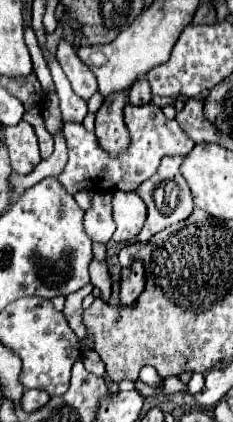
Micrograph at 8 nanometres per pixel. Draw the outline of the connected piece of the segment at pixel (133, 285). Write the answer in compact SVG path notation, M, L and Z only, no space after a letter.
M136 262L136 266L124 268L120 272L120 304L134 306L142 290L144 290L144 268L140 266L140 262Z

